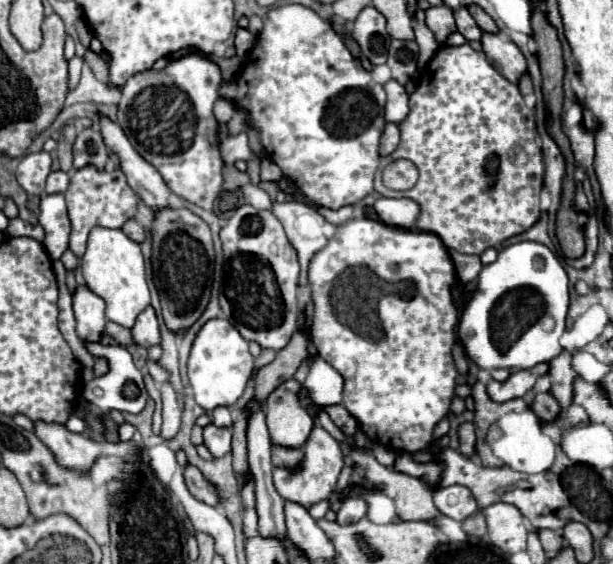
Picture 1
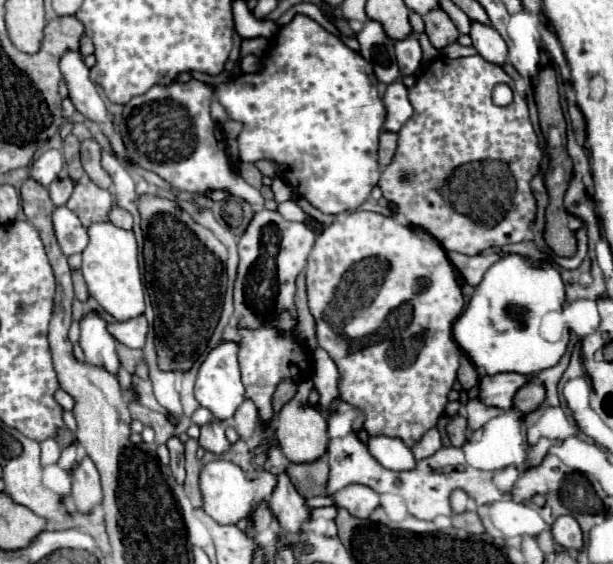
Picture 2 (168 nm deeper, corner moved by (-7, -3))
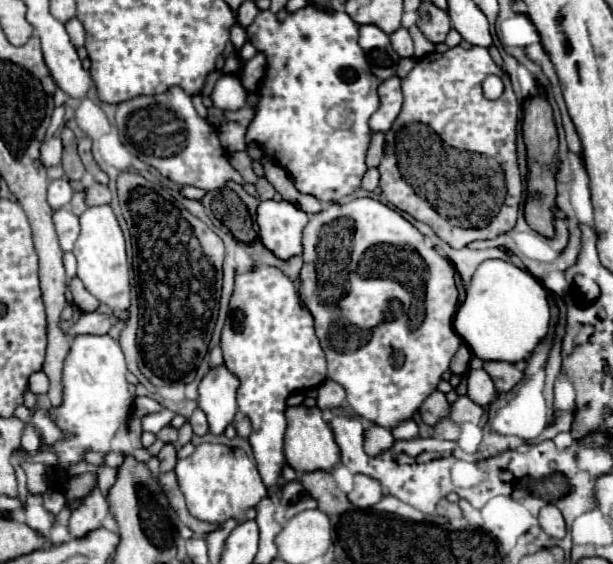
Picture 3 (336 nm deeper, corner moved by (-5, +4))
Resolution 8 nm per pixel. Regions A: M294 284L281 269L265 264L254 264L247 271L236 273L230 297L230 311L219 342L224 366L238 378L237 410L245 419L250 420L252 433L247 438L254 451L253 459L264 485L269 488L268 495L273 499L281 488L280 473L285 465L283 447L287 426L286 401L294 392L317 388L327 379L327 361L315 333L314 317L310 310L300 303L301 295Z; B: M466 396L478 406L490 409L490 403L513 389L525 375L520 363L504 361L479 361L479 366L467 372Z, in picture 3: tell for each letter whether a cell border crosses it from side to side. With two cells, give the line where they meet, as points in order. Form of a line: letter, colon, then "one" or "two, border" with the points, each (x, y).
A: one
B: two, border (479, 366), (488, 374), (493, 382), (493, 387), (500, 395)

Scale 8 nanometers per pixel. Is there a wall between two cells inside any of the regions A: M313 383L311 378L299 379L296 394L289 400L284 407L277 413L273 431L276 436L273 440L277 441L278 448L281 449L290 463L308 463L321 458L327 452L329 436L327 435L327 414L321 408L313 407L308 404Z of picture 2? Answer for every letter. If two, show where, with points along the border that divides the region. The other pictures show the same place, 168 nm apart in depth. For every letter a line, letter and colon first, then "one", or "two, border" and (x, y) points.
A: one

